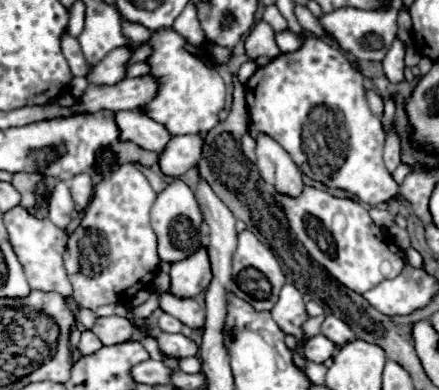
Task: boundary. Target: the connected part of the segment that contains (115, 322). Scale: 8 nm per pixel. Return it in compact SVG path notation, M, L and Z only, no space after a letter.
M118 315L98 317L92 327L92 333L102 341L102 345L118 345L132 339L134 325L126 317Z

